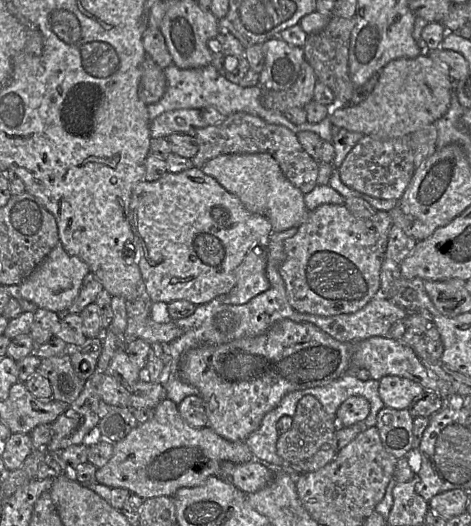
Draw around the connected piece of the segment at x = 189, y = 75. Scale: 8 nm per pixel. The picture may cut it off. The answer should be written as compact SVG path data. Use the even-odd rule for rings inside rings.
M171 63L164 69L167 87L162 98L153 104L147 105L149 119L153 121L164 112L177 109L206 109L213 107L220 113L231 115L236 112L245 112L258 116L270 124L282 125L295 134L301 131L311 131L316 133L322 140L332 142L331 134L332 122L329 116L321 122L311 124L309 122L296 125L290 122L282 113L276 110L265 109L260 103L260 97L264 90L260 85L254 87L241 87L239 84L230 82L224 75L220 74L213 65L207 65L201 68L180 69Z

